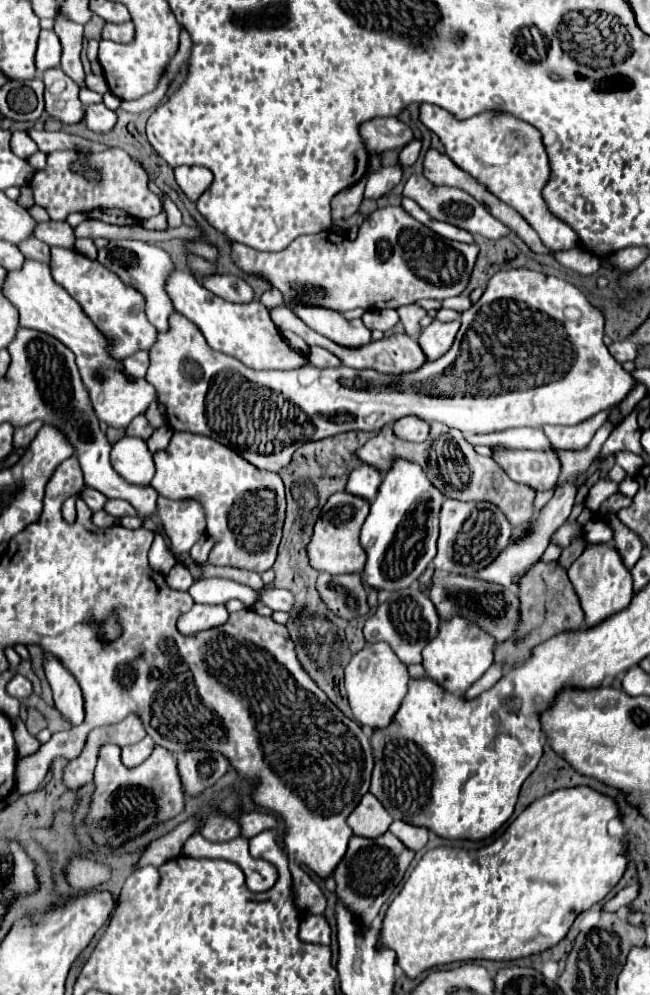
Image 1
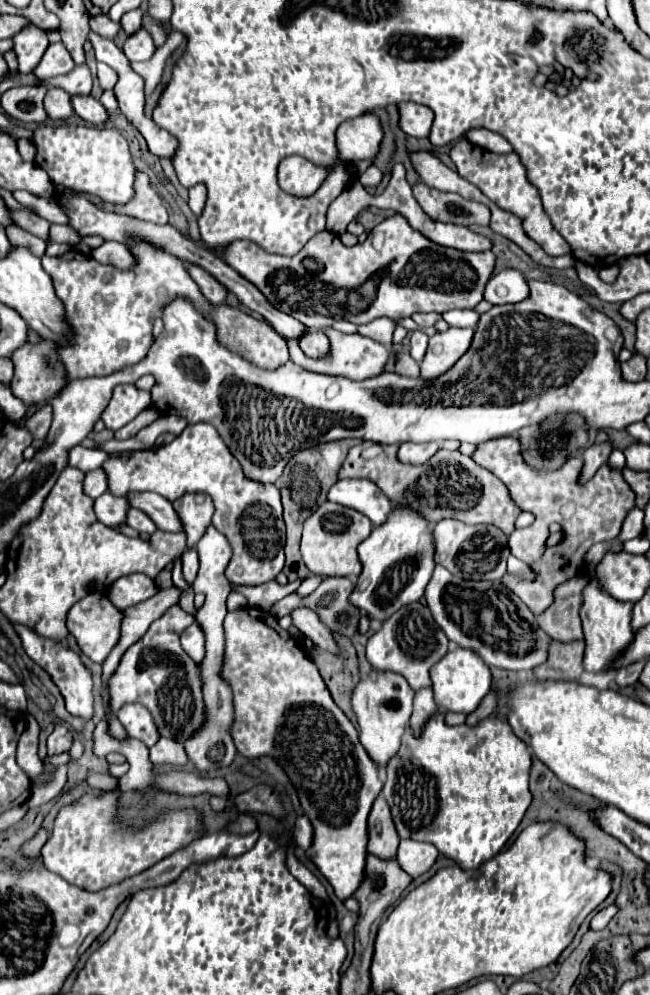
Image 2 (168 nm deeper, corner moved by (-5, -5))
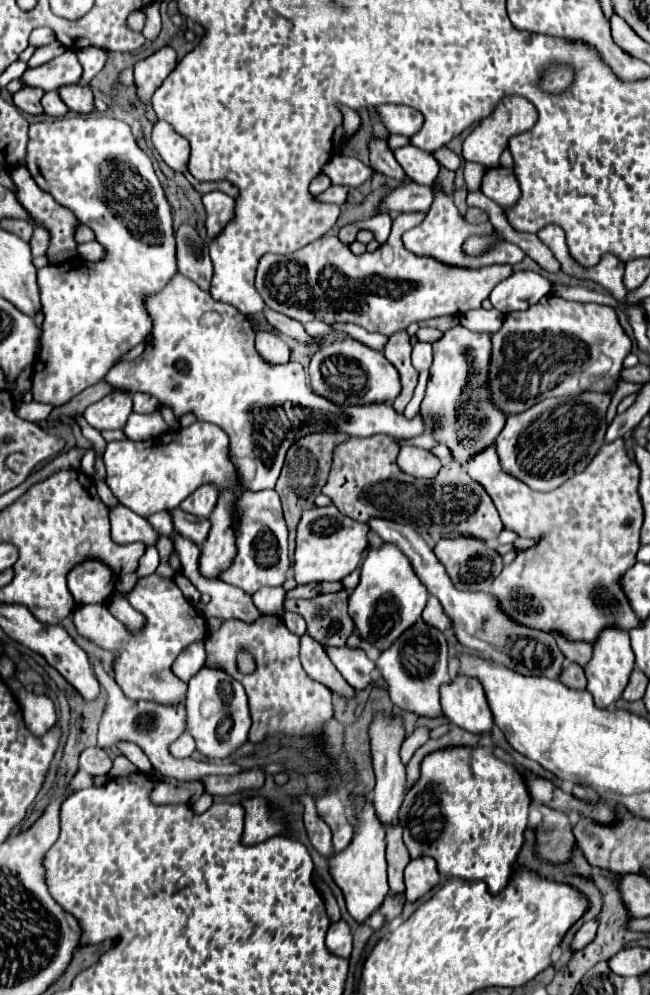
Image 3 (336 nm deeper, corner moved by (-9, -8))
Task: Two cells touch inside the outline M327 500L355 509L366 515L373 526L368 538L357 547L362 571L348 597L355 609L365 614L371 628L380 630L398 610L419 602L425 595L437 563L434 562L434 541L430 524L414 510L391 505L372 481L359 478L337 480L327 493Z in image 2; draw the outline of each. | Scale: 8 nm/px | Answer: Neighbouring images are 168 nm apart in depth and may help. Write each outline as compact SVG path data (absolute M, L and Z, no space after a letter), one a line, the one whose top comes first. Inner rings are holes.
M359 478L337 480L327 493L327 500L366 515L373 528L389 520L393 505L372 481Z
M393 506L389 520L379 528L372 528L368 538L357 547L362 571L358 582L348 597L355 609L365 614L371 628L380 630L386 620L390 620L398 610L419 602L425 595L437 563L434 562L433 534L426 518L418 516L414 510Z

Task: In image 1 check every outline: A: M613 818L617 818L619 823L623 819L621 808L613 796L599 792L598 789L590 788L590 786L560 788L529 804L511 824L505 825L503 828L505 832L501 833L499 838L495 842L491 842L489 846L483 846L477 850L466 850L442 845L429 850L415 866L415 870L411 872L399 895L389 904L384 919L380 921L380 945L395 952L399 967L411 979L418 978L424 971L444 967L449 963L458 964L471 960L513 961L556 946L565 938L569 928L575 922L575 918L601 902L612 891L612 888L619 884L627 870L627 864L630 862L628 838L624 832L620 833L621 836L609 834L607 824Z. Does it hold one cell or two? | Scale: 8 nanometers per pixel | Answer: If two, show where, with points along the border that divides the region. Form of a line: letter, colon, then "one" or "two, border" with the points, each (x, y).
A: one

